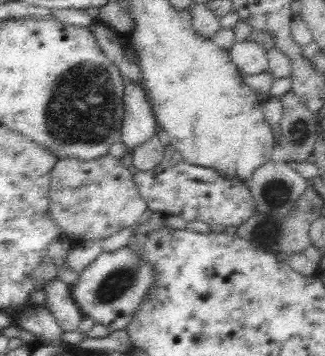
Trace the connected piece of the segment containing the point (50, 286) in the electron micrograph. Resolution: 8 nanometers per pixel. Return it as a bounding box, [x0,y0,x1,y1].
[45,278,85,332]

